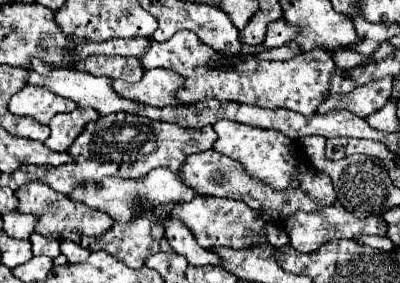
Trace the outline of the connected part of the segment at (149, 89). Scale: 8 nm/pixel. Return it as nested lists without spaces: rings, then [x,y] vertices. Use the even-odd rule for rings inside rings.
[[[149,69],[145,77],[137,83],[127,81],[113,81],[113,91],[125,99],[151,105],[151,107],[167,107],[177,101],[175,91],[181,87],[181,77],[169,69]]]

